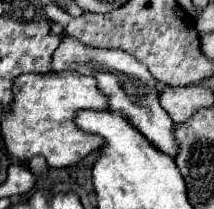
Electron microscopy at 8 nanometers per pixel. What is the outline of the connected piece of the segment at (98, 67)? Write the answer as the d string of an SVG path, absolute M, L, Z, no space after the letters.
M66 36L62 38L60 46L54 52L52 60L52 70L54 72L76 72L76 74L86 74L94 76L98 80L98 86L104 94L110 98L110 108L120 112L126 120L130 120L136 130L160 152L176 158L178 154L178 142L174 138L176 122L168 116L168 112L160 106L160 92L158 92L158 82L154 82L150 70L132 58L130 54L122 50L96 50L82 46L78 40Z

